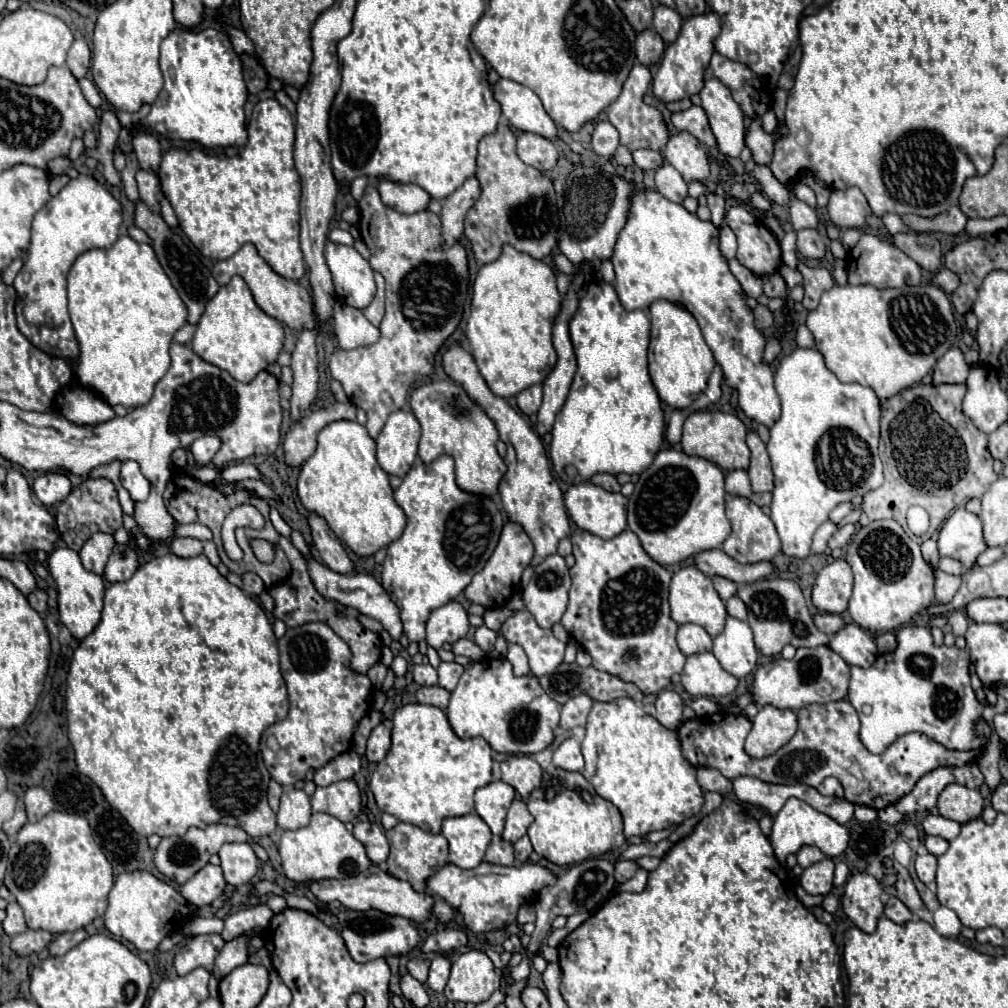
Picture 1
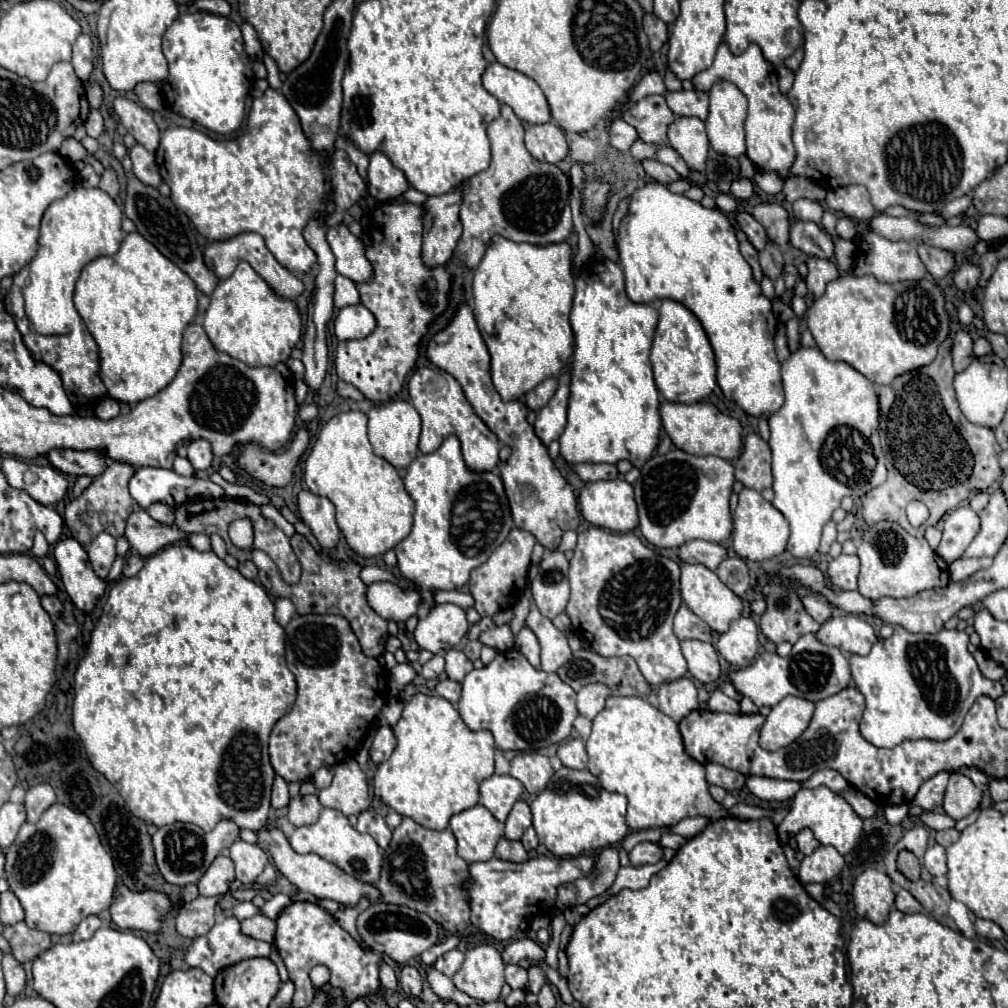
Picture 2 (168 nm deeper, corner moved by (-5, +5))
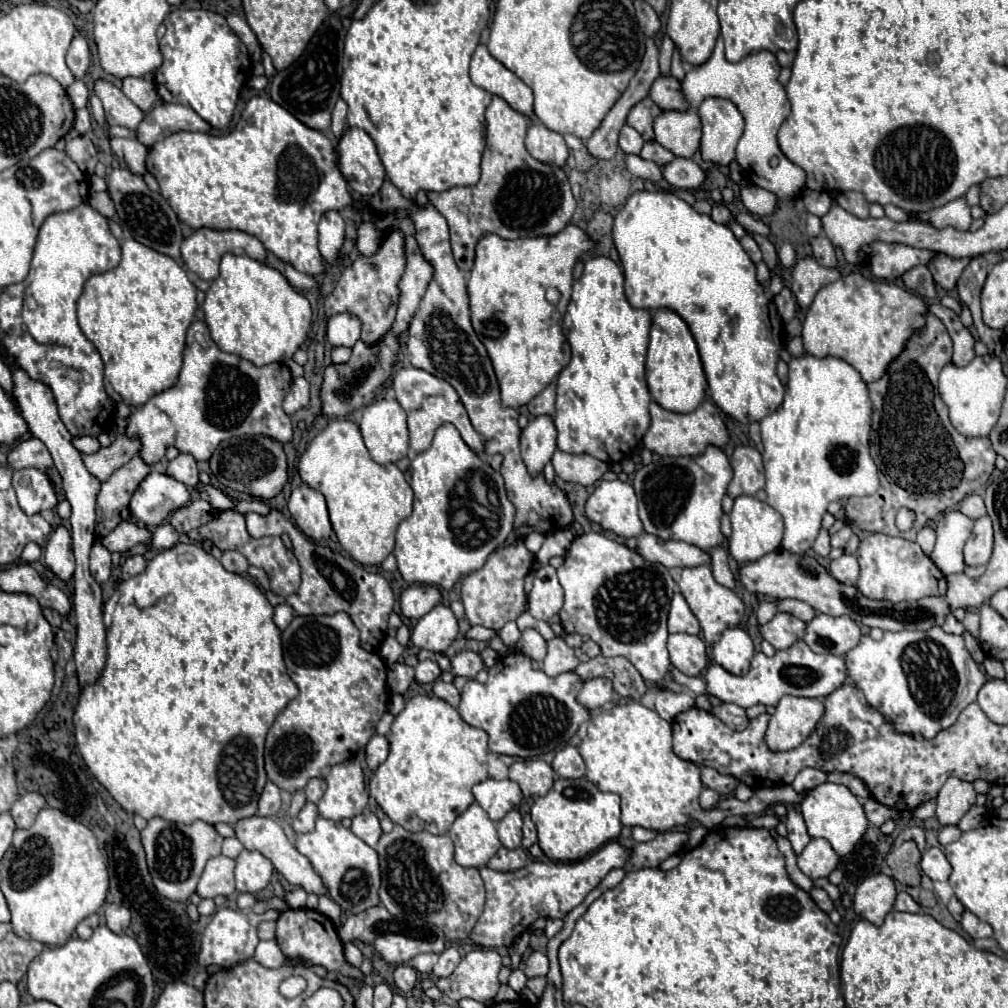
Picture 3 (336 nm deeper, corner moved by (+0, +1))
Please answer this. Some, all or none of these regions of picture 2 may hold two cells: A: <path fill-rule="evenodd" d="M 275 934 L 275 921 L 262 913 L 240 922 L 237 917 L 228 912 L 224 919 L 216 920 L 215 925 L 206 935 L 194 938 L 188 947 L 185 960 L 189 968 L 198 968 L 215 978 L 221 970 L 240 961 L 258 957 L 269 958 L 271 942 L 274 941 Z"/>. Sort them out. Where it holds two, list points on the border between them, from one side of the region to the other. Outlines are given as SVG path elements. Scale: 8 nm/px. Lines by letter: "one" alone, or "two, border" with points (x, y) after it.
A: two, border (241, 922), (240, 928), (246, 934), (270, 943)

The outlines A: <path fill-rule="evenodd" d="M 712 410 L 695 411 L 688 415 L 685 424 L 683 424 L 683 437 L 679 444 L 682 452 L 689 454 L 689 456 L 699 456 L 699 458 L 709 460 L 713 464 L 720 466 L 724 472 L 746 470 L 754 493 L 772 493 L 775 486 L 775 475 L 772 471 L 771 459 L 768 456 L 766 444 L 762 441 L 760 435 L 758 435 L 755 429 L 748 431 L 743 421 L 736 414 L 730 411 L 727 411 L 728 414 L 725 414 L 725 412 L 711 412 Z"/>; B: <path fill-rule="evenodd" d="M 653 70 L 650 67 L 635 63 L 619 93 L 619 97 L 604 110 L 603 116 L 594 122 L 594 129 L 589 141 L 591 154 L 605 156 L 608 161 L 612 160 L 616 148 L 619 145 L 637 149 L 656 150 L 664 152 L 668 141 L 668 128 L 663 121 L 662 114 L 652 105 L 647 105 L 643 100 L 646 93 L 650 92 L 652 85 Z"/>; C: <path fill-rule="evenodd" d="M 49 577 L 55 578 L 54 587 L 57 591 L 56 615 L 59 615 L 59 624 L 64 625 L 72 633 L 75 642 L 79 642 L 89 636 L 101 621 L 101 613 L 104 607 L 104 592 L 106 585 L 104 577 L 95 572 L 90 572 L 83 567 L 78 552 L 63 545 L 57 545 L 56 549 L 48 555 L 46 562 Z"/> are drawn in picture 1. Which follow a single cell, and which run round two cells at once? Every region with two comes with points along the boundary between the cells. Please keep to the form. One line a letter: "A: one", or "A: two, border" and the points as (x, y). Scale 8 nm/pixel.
A: two, border (748, 431), (745, 440), (746, 445), (750, 449), (750, 458), (746, 470)
B: two, border (603, 117), (616, 130), (620, 144)
C: one

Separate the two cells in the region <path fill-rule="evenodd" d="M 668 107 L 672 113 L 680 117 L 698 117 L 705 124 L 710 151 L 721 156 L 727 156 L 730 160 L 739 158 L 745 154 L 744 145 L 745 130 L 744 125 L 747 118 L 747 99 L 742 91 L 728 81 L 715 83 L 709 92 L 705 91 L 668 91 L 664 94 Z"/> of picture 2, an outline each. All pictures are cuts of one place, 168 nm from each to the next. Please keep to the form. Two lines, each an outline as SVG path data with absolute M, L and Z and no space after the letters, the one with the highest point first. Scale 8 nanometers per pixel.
M719 81L709 91L708 117L703 121L707 131L710 151L721 156L727 156L730 160L739 158L745 154L744 125L747 118L747 99L742 91L728 81Z
M668 91L664 94L672 113L680 117L698 117L702 122L708 117L709 92L705 91Z

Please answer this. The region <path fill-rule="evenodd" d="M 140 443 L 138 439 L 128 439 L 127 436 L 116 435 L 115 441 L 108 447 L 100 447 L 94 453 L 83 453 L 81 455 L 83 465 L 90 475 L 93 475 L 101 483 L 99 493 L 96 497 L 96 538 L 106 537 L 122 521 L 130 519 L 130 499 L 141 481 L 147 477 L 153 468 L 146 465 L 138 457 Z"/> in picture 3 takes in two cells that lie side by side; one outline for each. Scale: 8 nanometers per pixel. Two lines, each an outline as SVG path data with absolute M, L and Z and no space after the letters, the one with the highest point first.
M116 435L115 441L108 447L101 446L94 453L83 453L81 457L87 472L103 483L109 479L113 471L127 464L132 457L138 456L139 449L138 439Z
M132 457L101 483L96 497L96 538L106 537L122 521L130 519L130 499L153 468L140 457Z

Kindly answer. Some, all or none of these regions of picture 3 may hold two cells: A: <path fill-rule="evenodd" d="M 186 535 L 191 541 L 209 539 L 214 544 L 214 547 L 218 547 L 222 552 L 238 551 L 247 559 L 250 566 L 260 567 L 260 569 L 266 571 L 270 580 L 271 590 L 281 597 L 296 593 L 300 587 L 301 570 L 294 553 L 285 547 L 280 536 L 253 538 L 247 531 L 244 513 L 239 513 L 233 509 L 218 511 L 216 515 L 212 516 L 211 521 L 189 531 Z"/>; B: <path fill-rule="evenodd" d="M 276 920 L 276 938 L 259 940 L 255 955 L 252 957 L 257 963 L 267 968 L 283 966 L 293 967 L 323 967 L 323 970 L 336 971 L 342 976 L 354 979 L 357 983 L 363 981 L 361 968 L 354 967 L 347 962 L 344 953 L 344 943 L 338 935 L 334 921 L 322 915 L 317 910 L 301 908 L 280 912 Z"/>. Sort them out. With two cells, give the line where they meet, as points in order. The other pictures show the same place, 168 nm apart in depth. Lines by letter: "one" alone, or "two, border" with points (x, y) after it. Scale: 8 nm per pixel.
A: one
B: two, border (276, 938), (278, 947), (288, 965)

